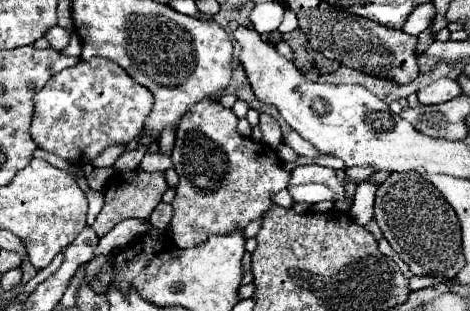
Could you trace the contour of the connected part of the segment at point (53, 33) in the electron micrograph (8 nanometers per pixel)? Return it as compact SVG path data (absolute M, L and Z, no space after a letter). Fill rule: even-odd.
M55 26L53 30L49 30L49 32L45 34L45 38L51 42L51 48L53 48L53 50L59 50L59 52L69 44L69 32L63 30L61 26Z

